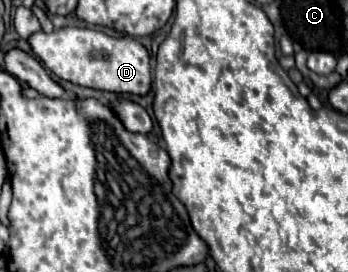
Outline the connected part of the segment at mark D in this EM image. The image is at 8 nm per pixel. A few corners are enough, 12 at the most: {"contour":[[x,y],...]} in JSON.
{"contour":[[67,26],[29,38],[61,80],[115,94],[151,92],[135,38]]}

